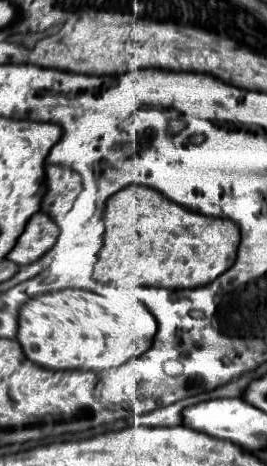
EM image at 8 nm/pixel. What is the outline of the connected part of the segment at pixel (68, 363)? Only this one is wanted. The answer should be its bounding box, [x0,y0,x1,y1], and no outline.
[17,184,241,372]

